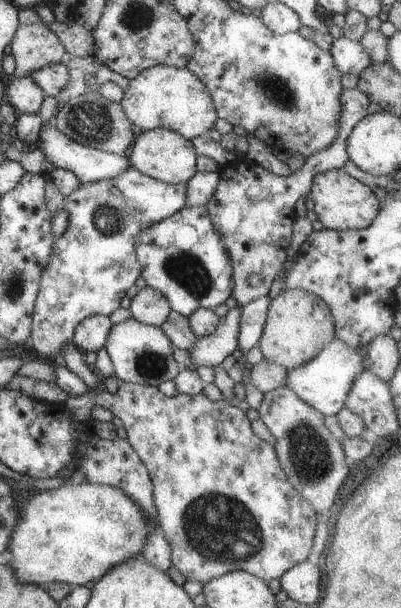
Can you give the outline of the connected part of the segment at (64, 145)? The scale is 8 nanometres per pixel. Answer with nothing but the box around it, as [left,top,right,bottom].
[35,121,132,184]

